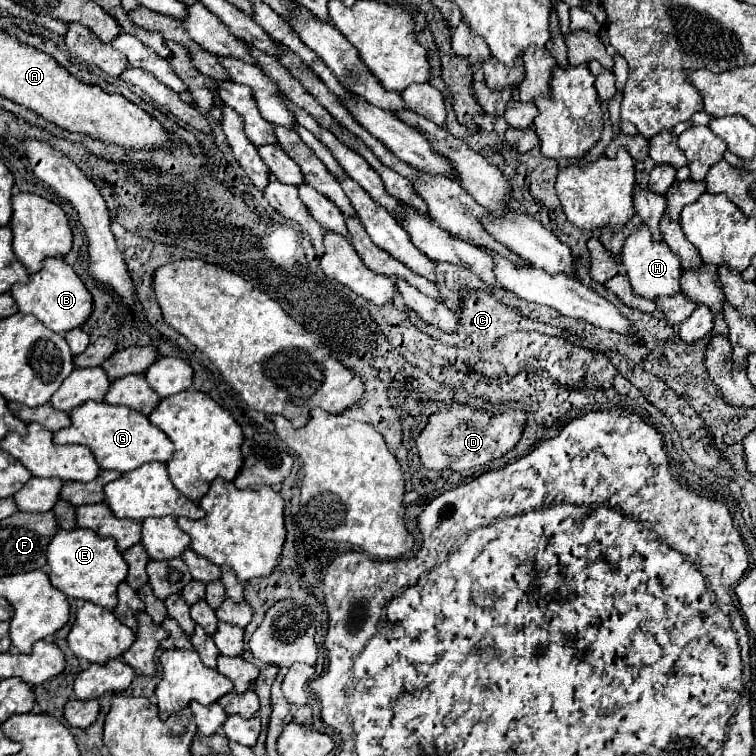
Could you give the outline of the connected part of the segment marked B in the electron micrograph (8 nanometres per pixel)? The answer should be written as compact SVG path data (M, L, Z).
M47 258L43 262L43 268L31 274L25 284L15 284L15 288L11 288L11 296L15 298L21 314L33 314L57 334L65 334L67 330L81 326L89 318L93 302L81 278L63 258Z

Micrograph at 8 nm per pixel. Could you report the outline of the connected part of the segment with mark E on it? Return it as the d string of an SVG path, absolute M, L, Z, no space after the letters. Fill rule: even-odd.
M87 528L59 530L47 546L47 566L51 584L69 598L89 600L97 606L113 610L117 604L115 588L127 576L127 562L115 548L113 538L101 538Z

